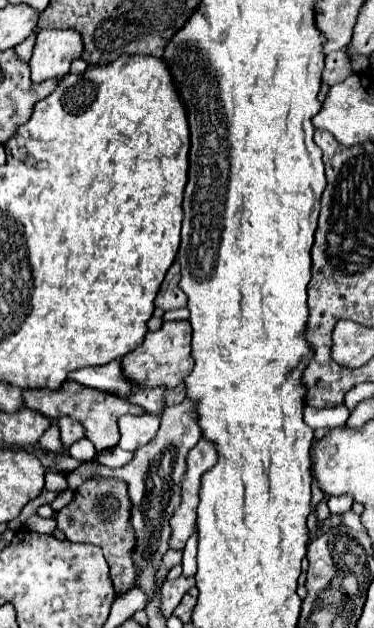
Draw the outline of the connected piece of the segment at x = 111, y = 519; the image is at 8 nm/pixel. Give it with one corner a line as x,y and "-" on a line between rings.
92,475
86,479
74,493
74,499
56,515
58,529
66,535
72,543
92,543
104,551
104,557
110,565
110,579
114,585
116,595
122,595
134,589
138,583
140,571
132,561
132,551
136,547
134,527
130,525
130,497
128,485
116,477
100,477

